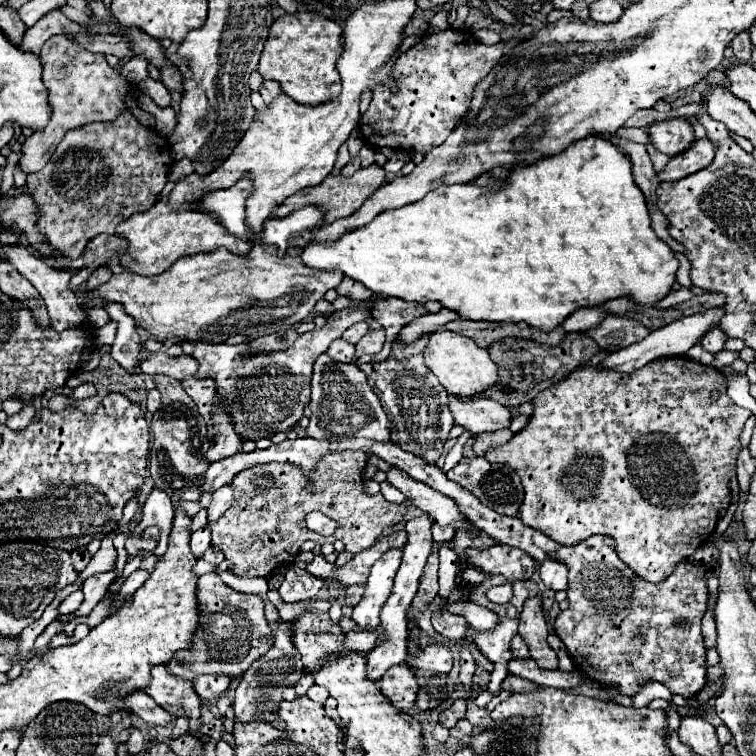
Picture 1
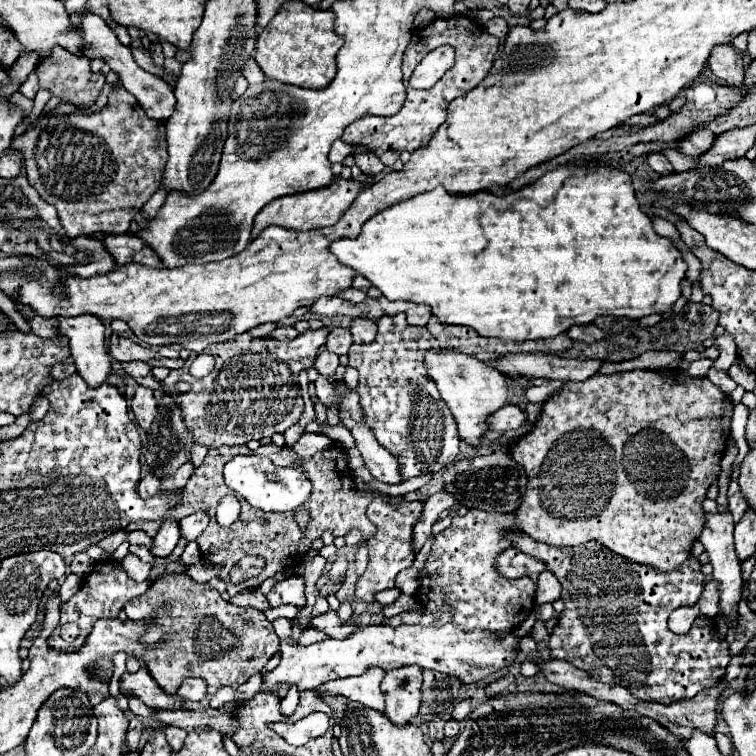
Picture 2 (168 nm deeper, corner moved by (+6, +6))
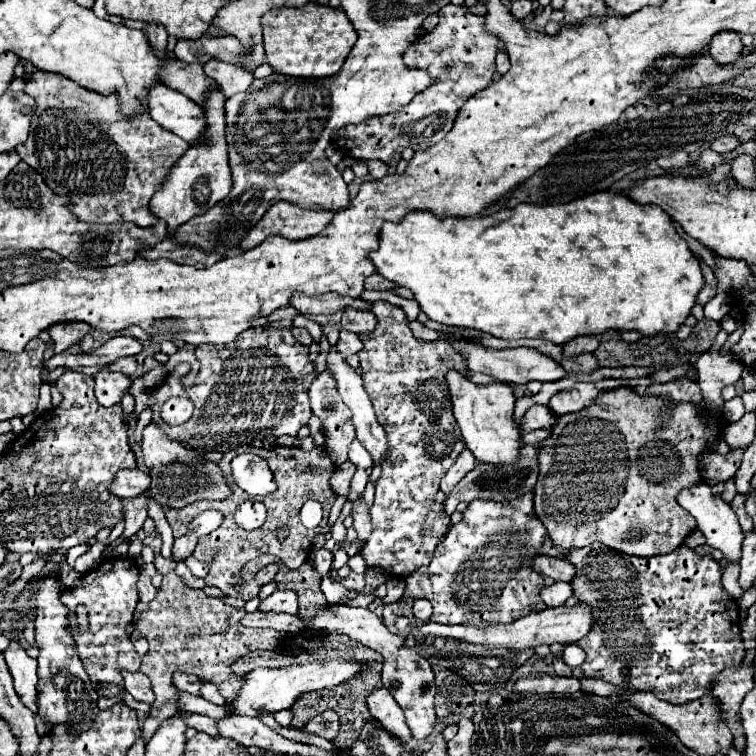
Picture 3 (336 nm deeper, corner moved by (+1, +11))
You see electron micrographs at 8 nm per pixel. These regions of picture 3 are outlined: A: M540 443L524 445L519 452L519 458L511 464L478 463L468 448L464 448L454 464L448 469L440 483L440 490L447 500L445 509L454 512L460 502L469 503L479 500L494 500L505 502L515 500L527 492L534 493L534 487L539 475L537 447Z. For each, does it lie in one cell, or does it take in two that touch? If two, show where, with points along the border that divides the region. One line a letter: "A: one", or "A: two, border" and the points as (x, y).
A: two, border (477, 462), (452, 488), (447, 497)

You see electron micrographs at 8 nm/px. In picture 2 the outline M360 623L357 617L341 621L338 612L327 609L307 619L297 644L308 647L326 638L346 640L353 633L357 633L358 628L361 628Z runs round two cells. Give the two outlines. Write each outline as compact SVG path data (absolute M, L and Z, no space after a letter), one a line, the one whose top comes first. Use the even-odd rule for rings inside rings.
M327 609L307 619L303 627L317 629L322 631L322 633L326 633L328 638L342 641L350 638L353 633L357 633L358 628L361 628L360 623L357 617L348 619L348 621L341 621L338 612Z
M307 627L303 628L303 633L301 633L297 644L308 647L308 645L320 643L320 641L323 641L326 638L328 639L328 635L326 635L326 633L322 633L322 631L318 631L317 629L310 629Z

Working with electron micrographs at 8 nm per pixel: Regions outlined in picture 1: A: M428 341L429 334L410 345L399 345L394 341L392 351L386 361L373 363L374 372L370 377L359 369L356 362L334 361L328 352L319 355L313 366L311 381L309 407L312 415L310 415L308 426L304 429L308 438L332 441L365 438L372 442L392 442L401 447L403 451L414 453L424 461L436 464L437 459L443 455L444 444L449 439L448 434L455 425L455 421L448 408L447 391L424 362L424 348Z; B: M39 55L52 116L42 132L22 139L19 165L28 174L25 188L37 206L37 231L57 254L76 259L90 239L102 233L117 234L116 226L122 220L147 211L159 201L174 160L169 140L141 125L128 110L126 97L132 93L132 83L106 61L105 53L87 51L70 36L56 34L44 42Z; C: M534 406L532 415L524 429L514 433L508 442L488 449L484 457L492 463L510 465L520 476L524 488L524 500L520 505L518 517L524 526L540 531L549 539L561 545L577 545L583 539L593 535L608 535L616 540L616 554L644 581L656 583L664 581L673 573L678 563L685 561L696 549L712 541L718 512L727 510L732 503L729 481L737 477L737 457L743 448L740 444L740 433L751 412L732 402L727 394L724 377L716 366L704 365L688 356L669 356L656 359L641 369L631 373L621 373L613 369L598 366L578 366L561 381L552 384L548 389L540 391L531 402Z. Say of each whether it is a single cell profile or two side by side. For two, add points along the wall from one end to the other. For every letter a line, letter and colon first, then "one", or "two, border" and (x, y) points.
A: two, border (367, 377), (367, 382), (379, 399), (381, 407), (390, 423), (391, 441)
B: two, border (127, 110), (111, 121), (89, 122), (69, 129), (55, 146), (47, 163), (28, 174)
C: one

